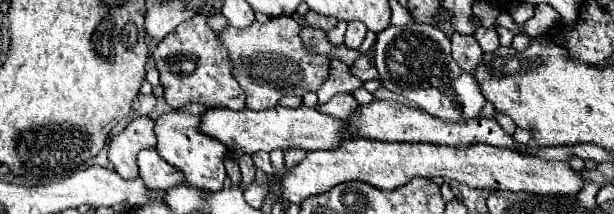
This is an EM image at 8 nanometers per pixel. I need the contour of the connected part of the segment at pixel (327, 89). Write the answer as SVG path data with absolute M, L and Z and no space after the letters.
M334 59L330 64L328 80L317 91L318 101L326 103L337 93L351 93L362 85L363 82L350 73L346 64Z

